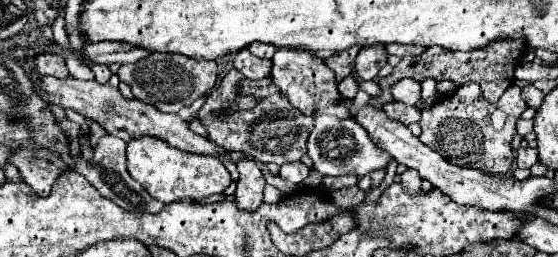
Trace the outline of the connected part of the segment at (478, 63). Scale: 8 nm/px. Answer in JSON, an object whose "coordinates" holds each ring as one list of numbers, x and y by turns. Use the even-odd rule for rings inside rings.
{"coordinates":[[507,39,507,41,499,41,499,43,491,43,489,47,485,49,477,49,477,51,467,51,467,53,461,53,461,51,447,51,447,49,441,49,441,47,429,47,425,49,421,55,417,57,403,57,401,63,393,69,393,73,389,77,383,77,379,81,379,87,381,87,381,95,377,97,371,97,369,105,375,105,377,109,383,109,385,103,391,101,391,87,409,77,409,79,415,79,415,81,423,81,423,79,435,79,435,81,445,81,445,79,451,79,455,81,457,85,463,85,467,81,475,81,481,85,483,97,489,101,489,103,495,103,499,101,499,97,503,95,503,91,515,81,515,67,517,63,521,61,523,53,527,49,527,41,525,39]]}

